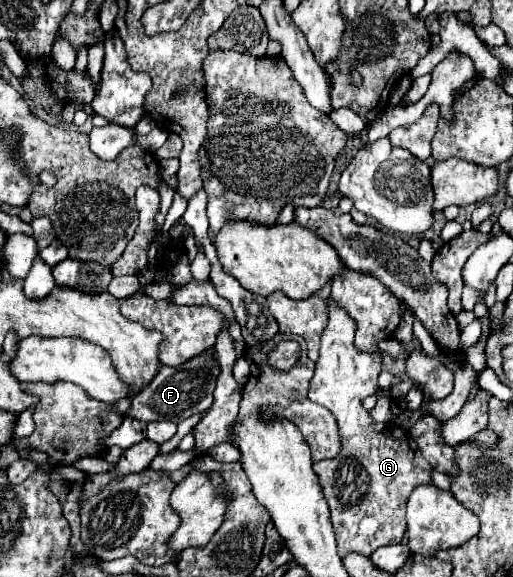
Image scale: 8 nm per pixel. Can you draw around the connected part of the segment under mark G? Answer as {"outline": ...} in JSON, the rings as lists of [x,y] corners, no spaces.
{"outline":[[[328,301],[330,305],[330,321],[328,327],[322,333],[322,343],[320,343],[320,357],[316,361],[316,371],[310,381],[310,391],[308,399],[330,409],[334,419],[338,421],[338,435],[342,439],[342,451],[334,459],[324,459],[314,463],[314,473],[320,479],[324,497],[330,507],[330,519],[334,525],[336,541],[338,541],[338,555],[346,557],[348,553],[360,553],[360,555],[370,555],[382,545],[396,545],[404,541],[406,533],[406,499],[412,493],[416,485],[430,483],[430,471],[432,467],[426,463],[422,453],[418,451],[418,445],[414,443],[412,435],[394,425],[394,423],[374,423],[368,413],[362,409],[362,399],[368,395],[374,395],[378,389],[378,373],[382,365],[382,355],[370,355],[370,353],[358,353],[354,349],[354,331],[356,323],[348,317],[348,313]]]}

